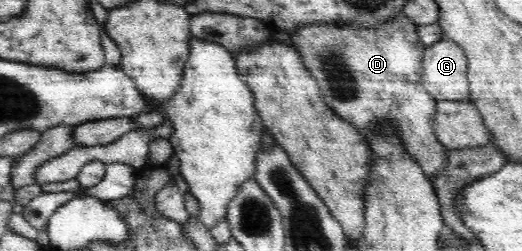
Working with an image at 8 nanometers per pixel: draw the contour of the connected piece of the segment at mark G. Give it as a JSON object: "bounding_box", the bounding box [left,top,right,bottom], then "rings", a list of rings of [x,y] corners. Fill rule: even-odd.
{"bounding_box":[421,38,469,101],"rings":[[[443,38],[424,51],[421,78],[424,87],[436,101],[469,101],[468,63],[464,49]]]}

